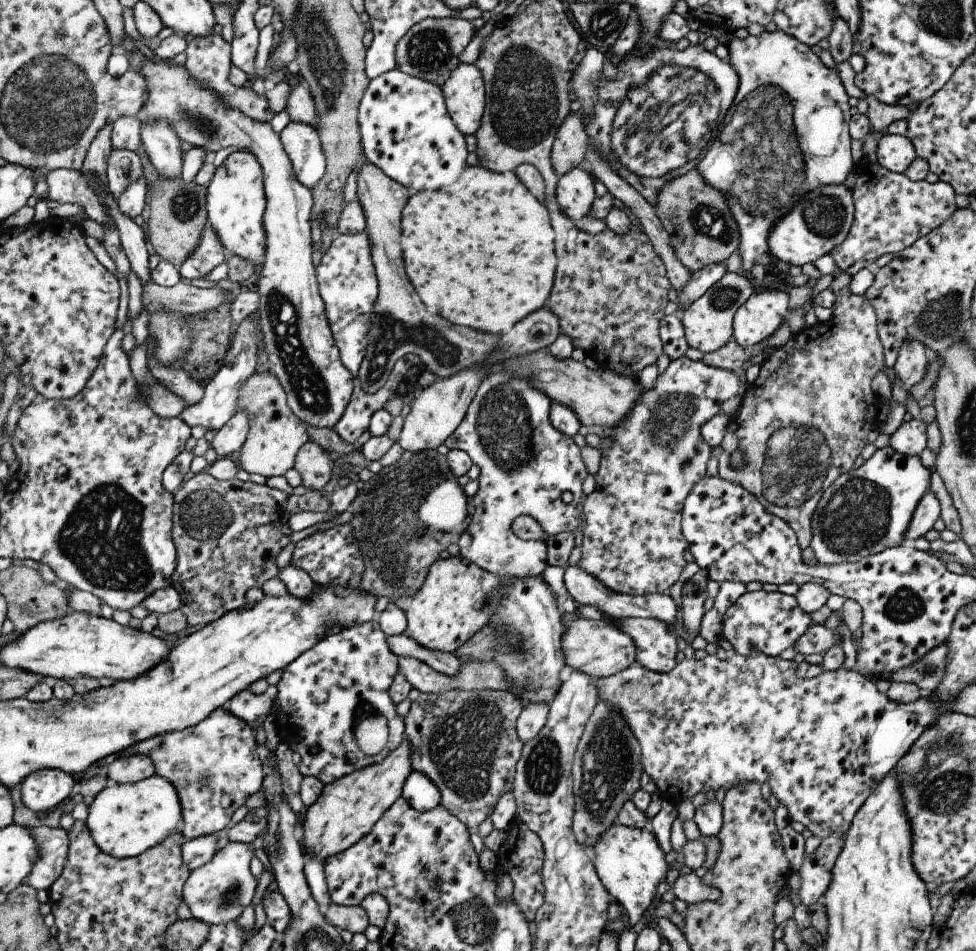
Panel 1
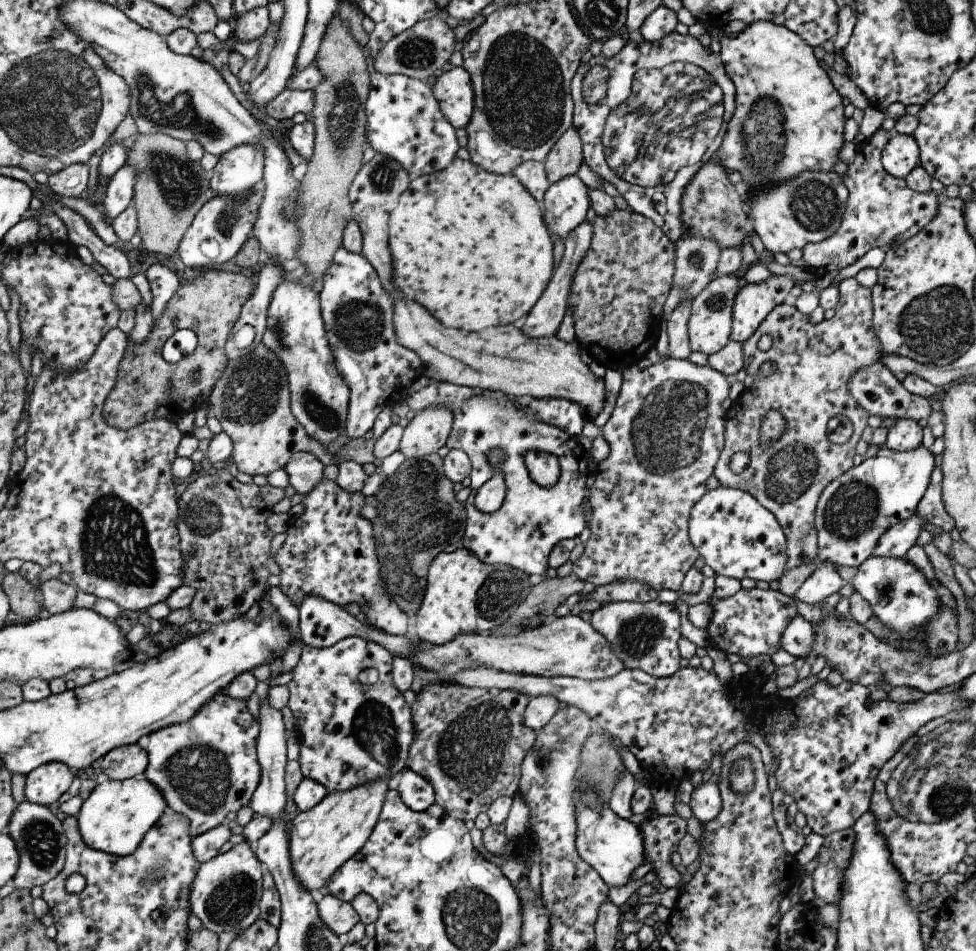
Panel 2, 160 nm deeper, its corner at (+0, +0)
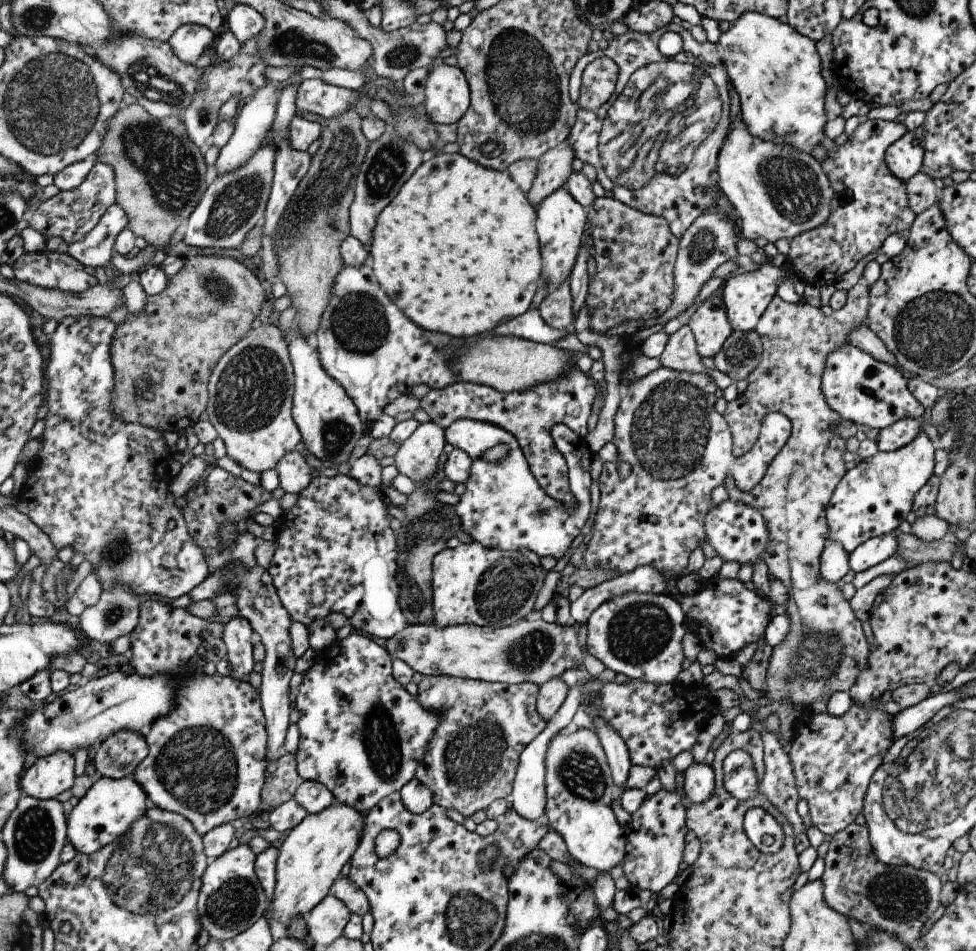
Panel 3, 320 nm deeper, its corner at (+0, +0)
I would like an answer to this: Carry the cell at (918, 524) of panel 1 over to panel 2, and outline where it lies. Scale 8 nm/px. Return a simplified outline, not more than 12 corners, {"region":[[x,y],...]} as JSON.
{"region":[[913,514],[890,526],[869,557],[902,557],[925,522]]}

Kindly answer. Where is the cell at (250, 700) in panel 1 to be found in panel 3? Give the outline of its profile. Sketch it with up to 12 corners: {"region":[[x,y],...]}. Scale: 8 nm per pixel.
{"region":[[241,617],[224,624],[229,676],[245,681],[252,671],[250,624]]}

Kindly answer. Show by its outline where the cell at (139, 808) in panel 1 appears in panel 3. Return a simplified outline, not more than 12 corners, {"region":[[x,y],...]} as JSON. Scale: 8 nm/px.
{"region":[[131,776],[100,777],[69,807],[66,842],[90,855],[149,802]]}

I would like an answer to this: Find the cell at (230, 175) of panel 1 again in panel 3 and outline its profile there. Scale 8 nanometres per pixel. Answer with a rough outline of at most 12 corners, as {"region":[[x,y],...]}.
{"region":[[278,83],[240,104],[216,174],[242,165],[269,135]]}

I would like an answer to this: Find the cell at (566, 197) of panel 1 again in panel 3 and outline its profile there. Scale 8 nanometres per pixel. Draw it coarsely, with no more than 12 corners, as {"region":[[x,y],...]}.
{"region":[[554,190],[536,207],[541,283],[570,277],[585,208]]}

